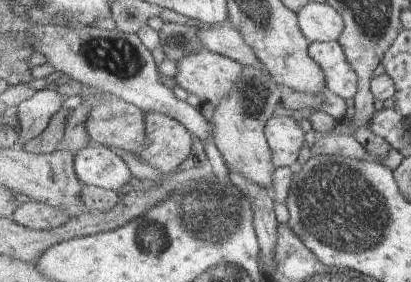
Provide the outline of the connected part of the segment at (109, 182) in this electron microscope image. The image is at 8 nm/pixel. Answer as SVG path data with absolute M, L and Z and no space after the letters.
M103 145L80 150L75 156L75 169L84 185L118 192L126 191L133 177L126 161Z

